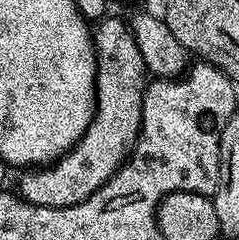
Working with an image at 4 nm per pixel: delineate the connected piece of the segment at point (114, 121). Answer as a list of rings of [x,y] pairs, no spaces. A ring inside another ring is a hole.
[[[107,16],[97,23],[94,35],[94,47],[98,56],[98,100],[94,113],[94,123],[86,129],[82,141],[65,155],[57,164],[51,164],[45,168],[34,168],[18,182],[17,193],[26,202],[48,208],[68,208],[69,206],[81,206],[91,201],[90,197],[117,172],[122,166],[122,161],[130,154],[134,145],[139,145],[142,133],[142,103],[146,99],[146,87],[148,85],[148,71],[144,62],[144,56],[140,54],[140,48],[134,39],[129,25],[113,16]]]

